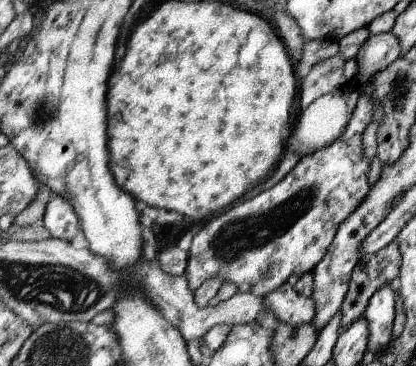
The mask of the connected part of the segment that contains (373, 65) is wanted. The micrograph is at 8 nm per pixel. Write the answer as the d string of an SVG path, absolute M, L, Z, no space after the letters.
M388 32L370 36L367 42L361 45L355 58L359 74L351 88L351 93L361 94L363 91L369 91L372 75L385 70L399 58L400 43L393 34Z

